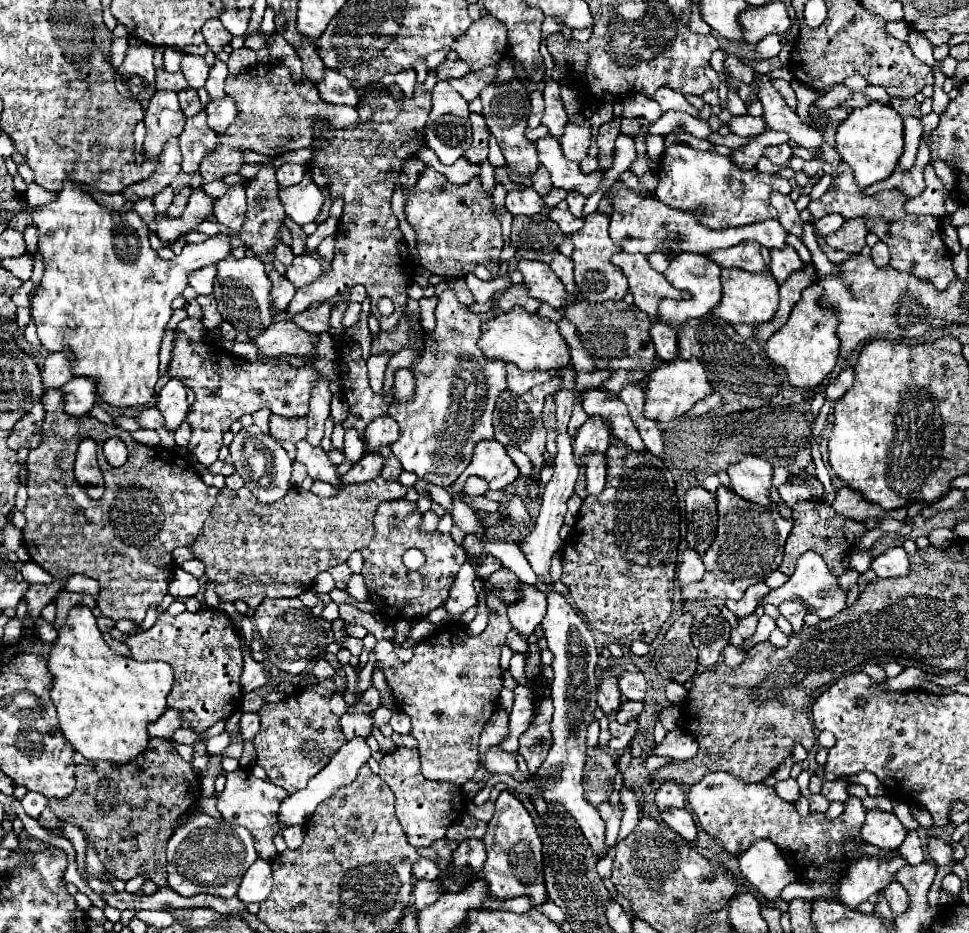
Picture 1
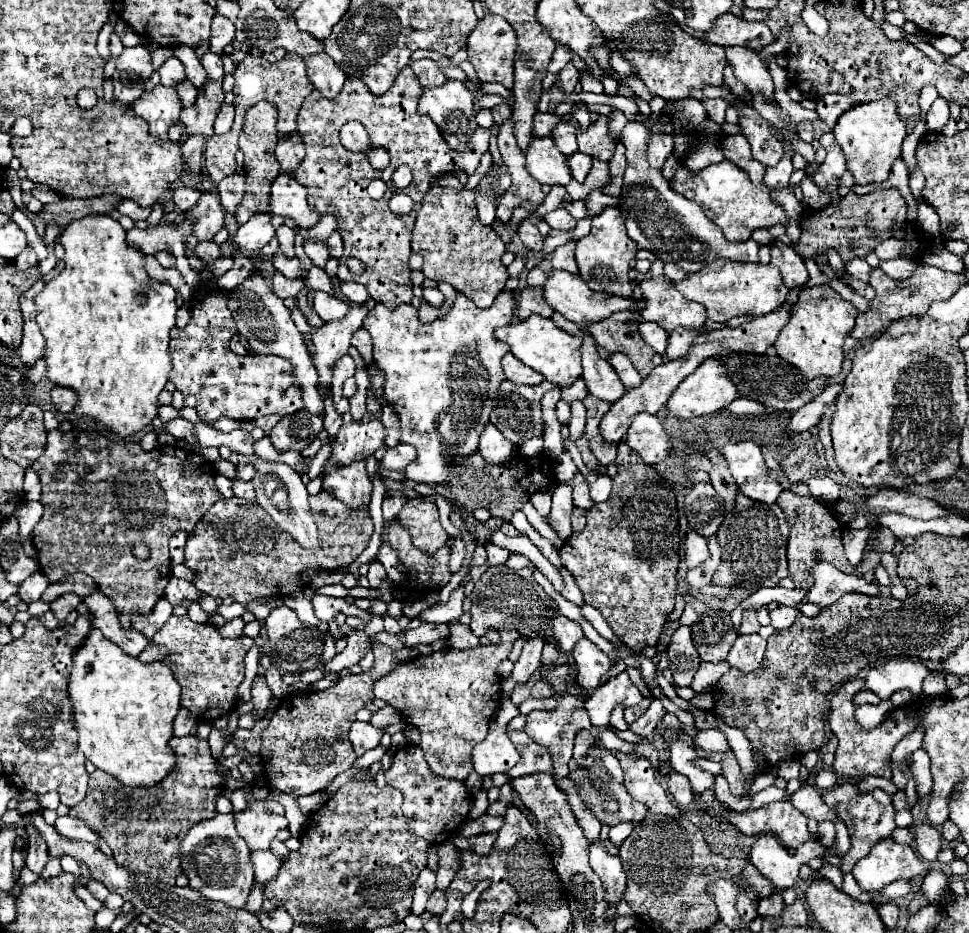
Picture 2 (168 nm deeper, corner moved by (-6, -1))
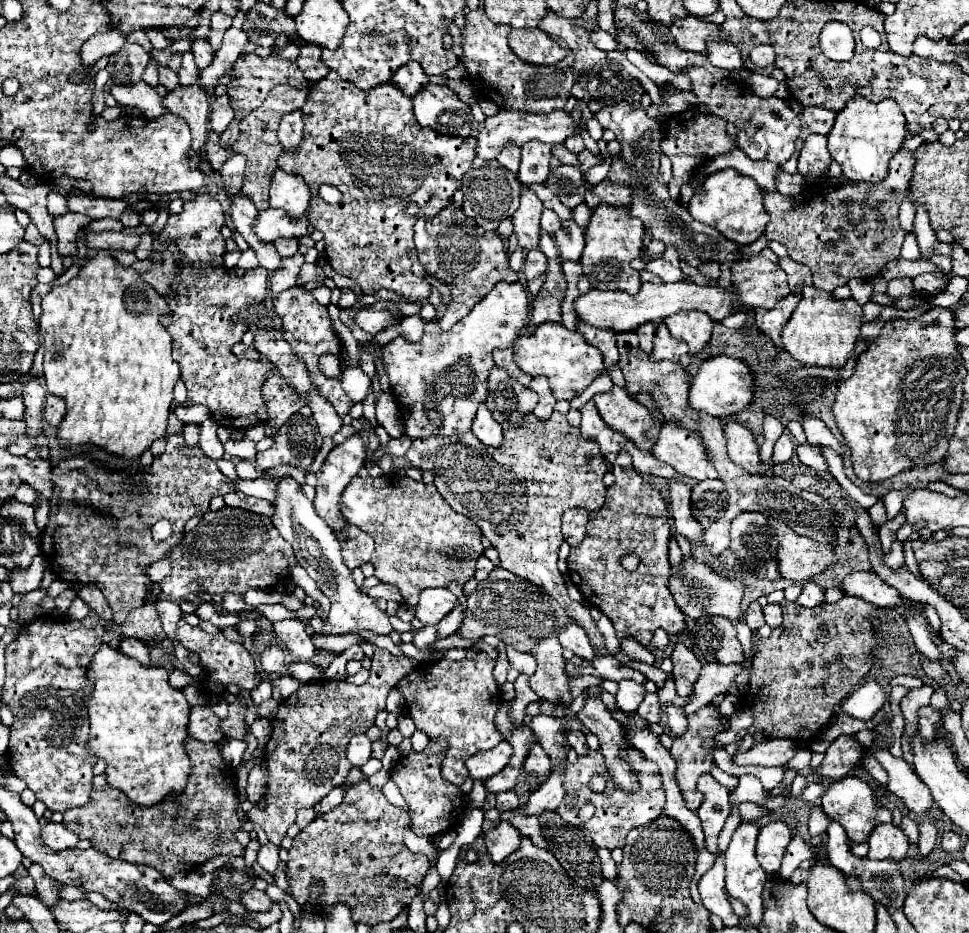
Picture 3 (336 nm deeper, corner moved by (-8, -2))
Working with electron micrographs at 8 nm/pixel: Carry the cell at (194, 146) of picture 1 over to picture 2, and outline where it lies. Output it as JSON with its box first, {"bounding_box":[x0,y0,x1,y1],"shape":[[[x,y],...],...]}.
{"bounding_box":[181,82,223,136],"shape":[[[205,82],[201,88],[201,98],[193,104],[193,108],[183,108],[181,122],[187,128],[187,136],[201,134],[201,136],[213,136],[213,120],[223,104],[223,92],[221,82]]]}

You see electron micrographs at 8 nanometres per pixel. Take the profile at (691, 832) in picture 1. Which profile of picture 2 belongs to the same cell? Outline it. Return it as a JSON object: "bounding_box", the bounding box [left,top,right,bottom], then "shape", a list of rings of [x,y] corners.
{"bounding_box":[615,752,683,818],"shape":[[[615,752],[615,756],[619,758],[625,772],[625,788],[635,800],[645,804],[647,810],[651,810],[651,814],[663,814],[673,818],[683,816],[681,808],[675,802],[671,802],[669,794],[657,780],[653,766],[645,758],[635,758],[635,754],[623,752]]]}

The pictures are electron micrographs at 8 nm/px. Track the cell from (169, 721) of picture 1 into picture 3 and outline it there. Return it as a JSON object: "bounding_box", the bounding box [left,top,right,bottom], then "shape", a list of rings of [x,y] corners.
{"bounding_box":[189,705,223,743],"shape":[[[209,705],[205,707],[193,707],[189,717],[189,737],[197,741],[211,741],[219,743],[223,739],[221,719],[211,711]]]}

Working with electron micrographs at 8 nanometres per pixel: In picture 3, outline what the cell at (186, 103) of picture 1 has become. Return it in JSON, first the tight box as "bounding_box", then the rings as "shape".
{"bounding_box":[157,63,179,91],"shape":[[[157,63],[157,71],[159,71],[159,83],[165,85],[169,91],[173,91],[173,89],[179,87],[179,79],[177,79],[177,73],[175,73],[175,71],[167,69],[167,67],[161,65],[161,63]]]}

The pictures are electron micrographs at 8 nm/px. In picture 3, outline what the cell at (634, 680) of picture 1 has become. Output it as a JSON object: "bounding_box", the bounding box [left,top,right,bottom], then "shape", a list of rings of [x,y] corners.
{"bounding_box":[615,681,647,713],"shape":[[[619,681],[619,691],[617,691],[615,699],[617,699],[617,705],[621,711],[631,713],[631,711],[637,711],[637,707],[645,695],[647,695],[647,691],[643,685],[639,685],[635,681]]]}

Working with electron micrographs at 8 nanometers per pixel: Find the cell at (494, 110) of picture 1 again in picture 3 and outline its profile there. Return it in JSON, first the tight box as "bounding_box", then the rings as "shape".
{"bounding_box":[513,187,543,251],"shape":[[[521,187],[521,205],[513,215],[513,225],[515,225],[515,233],[519,237],[519,245],[525,251],[539,247],[541,211],[543,211],[543,205],[539,203],[539,199],[535,199],[535,195],[531,195],[525,187]]]}

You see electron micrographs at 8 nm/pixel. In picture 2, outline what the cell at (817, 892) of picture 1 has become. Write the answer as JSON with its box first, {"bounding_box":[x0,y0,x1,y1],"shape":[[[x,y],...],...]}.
{"bounding_box":[821,782,897,874],"shape":[[[845,782],[845,784],[837,784],[837,786],[831,788],[831,790],[825,790],[825,792],[821,794],[821,798],[827,802],[827,806],[831,806],[831,808],[837,810],[837,814],[845,820],[847,828],[851,830],[851,850],[843,856],[843,866],[839,868],[841,874],[851,872],[851,868],[853,868],[853,864],[855,864],[857,860],[861,860],[863,856],[867,856],[869,850],[871,850],[877,842],[887,840],[887,838],[893,834],[893,830],[897,828],[897,824],[895,824],[895,820],[893,820],[895,808],[893,808],[893,804],[891,804],[891,796],[889,796],[887,792],[883,792],[883,790],[871,790],[871,792],[867,792],[867,794],[861,794],[855,784]]]}

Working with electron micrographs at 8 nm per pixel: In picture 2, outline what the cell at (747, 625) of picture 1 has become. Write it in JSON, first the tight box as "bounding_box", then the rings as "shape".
{"bounding_box":[739,610,759,634],"shape":[[[745,610],[743,614],[743,622],[741,622],[741,628],[739,628],[739,634],[753,634],[753,632],[759,632],[759,622],[757,622],[757,616],[755,616],[755,610]]]}

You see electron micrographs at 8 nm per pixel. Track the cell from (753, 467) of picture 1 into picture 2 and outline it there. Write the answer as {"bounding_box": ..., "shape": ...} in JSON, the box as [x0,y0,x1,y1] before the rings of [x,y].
{"bounding_box":[723,442,781,504],"shape":[[[755,442],[725,444],[723,456],[729,464],[731,476],[739,490],[759,502],[773,504],[781,494],[781,484],[769,478],[769,468],[763,460],[763,452]]]}

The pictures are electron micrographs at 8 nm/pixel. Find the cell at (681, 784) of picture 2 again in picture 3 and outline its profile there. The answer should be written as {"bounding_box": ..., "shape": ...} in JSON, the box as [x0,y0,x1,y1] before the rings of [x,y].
{"bounding_box":[671,705,729,811],"shape":[[[705,705],[701,707],[699,711],[691,713],[689,717],[689,725],[685,729],[683,735],[677,735],[673,737],[673,745],[671,745],[671,755],[673,759],[677,761],[677,783],[679,783],[679,789],[681,789],[681,795],[685,799],[685,805],[691,809],[691,811],[697,811],[699,805],[703,803],[703,793],[697,789],[697,779],[701,775],[711,775],[711,767],[713,767],[713,751],[719,749],[719,747],[725,747],[723,743],[715,741],[715,735],[717,733],[725,733],[729,731],[729,723],[723,723],[723,715],[719,713],[719,707],[717,705]]]}

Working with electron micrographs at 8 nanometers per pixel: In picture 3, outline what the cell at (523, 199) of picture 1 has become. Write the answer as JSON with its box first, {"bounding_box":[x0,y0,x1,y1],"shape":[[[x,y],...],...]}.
{"bounding_box":[523,249,547,281],"shape":[[[539,249],[529,251],[527,257],[525,257],[525,265],[523,265],[523,277],[527,281],[531,281],[531,279],[537,279],[543,273],[547,273],[547,259],[545,259],[545,255]]]}

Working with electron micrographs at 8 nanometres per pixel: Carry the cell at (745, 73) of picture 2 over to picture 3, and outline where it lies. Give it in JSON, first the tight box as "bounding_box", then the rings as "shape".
{"bounding_box":[705,39,743,71],"shape":[[[707,39],[705,55],[709,57],[713,67],[721,67],[727,71],[741,71],[743,69],[743,59],[739,55],[739,49],[733,43],[725,43],[719,39]]]}

